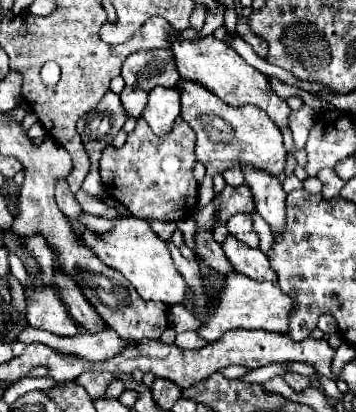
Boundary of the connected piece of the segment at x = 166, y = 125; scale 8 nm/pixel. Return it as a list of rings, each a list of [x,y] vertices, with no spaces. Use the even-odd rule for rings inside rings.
[[[155,87],[155,91],[149,93],[149,103],[141,117],[147,121],[147,125],[153,129],[157,137],[163,137],[171,133],[171,127],[179,117],[179,109],[181,109],[179,91]]]

